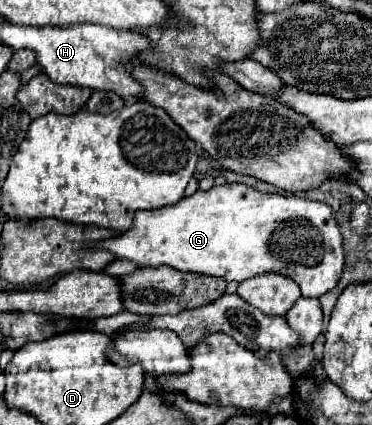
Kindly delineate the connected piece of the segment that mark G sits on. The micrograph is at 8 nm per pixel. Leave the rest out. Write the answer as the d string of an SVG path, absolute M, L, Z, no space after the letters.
M245 184L213 186L207 192L197 190L193 196L181 198L175 206L137 212L131 230L117 238L101 240L97 246L113 252L117 258L131 260L137 266L171 266L179 272L217 276L227 282L243 282L259 274L275 272L293 278L305 298L319 298L333 290L341 280L345 266L343 236L331 206L297 196L287 198L279 194L265 194Z

